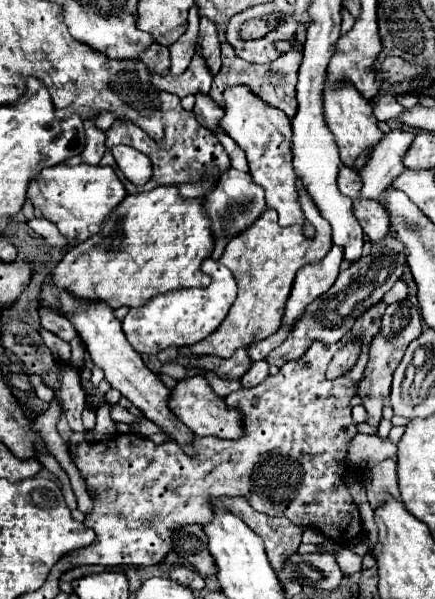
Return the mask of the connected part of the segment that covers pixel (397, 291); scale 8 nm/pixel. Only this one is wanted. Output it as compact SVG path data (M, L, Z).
M398 280L394 286L384 295L382 301L390 305L397 301L402 301L408 295L407 285L402 280Z

